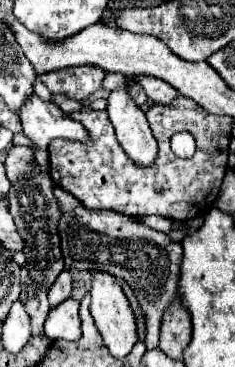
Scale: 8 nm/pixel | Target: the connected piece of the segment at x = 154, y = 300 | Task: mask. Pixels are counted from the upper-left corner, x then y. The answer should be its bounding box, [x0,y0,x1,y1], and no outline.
[55,188,183,348]

